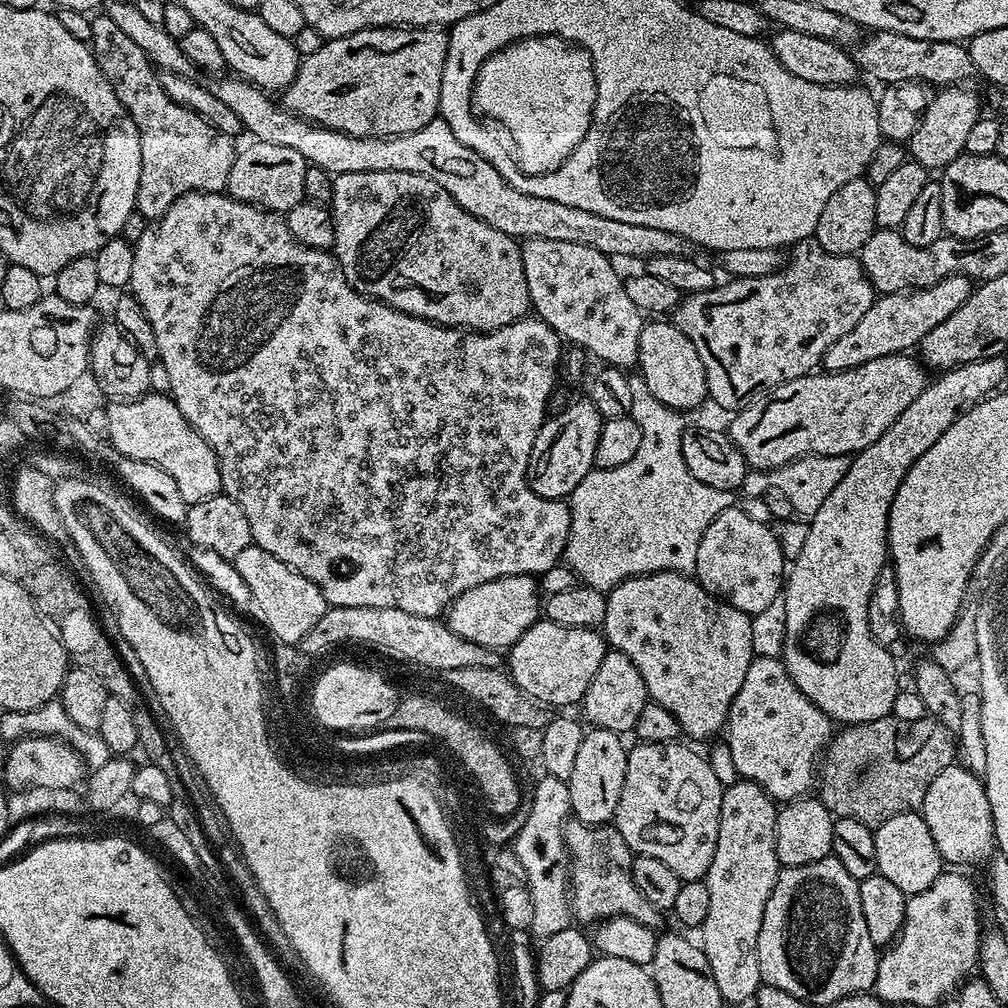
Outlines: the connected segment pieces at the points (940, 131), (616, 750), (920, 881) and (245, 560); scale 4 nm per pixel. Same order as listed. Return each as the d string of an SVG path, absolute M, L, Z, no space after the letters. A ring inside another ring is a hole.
M968 86L941 87L933 95L928 109L920 115L914 134L906 141L911 159L926 169L943 170L947 164L954 162L954 158L965 155L966 138L981 115L980 100Z
M589 727L582 738L582 747L574 761L568 789L572 803L571 815L581 824L608 824L615 817L622 782L626 778L629 749L624 748L621 733L605 728Z
M919 811L898 814L882 822L874 831L876 834L874 850L878 850L876 871L879 875L890 878L890 882L894 882L898 890L906 894L921 892L940 877L942 871L940 851L938 846L934 846L934 838L930 838L930 826L926 826L924 817Z
M250 546L236 556L234 565L257 602L258 616L264 619L265 626L277 636L275 639L279 643L299 645L314 622L330 607L317 584L298 574L286 562L278 562L278 558L266 554L266 550Z

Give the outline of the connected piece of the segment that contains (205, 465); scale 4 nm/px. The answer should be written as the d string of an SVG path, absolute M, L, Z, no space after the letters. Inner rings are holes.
M149 391L139 400L118 400L109 403L106 409L110 418L108 440L119 455L162 466L162 470L178 482L178 490L188 505L221 495L218 458L202 434L198 434L182 410L178 410L171 395Z

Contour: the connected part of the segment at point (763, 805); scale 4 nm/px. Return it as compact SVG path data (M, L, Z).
M743 778L735 782L729 783L722 794L718 846L714 846L714 862L710 862L706 877L710 910L698 932L698 943L710 962L714 982L718 982L718 994L729 1005L744 1004L747 1000L749 1003L762 983L758 970L758 930L762 930L762 914L782 867L774 846L777 801L754 782Z

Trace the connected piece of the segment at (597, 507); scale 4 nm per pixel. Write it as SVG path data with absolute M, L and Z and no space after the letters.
M652 400L648 402L648 405L637 403L630 415L634 418L634 422L638 422L638 426L642 426L642 446L638 446L638 454L634 454L634 458L630 458L630 462L626 462L623 466L593 467L592 471L586 474L586 478L582 478L582 482L578 482L578 486L570 497L572 517L570 518L570 534L564 547L563 559L568 567L573 568L580 575L580 579L585 585L605 594L611 592L614 586L618 586L624 580L629 580L631 576L645 576L651 572L695 573L695 558L698 555L699 542L706 533L706 528L723 511L733 507L734 504L733 493L726 490L714 490L714 486L706 486L706 482L698 482L698 478L694 478L694 474L690 474L690 466L686 466L686 458L682 458L682 434L686 430L686 423L684 424L683 418L680 417L683 415L677 409Z

